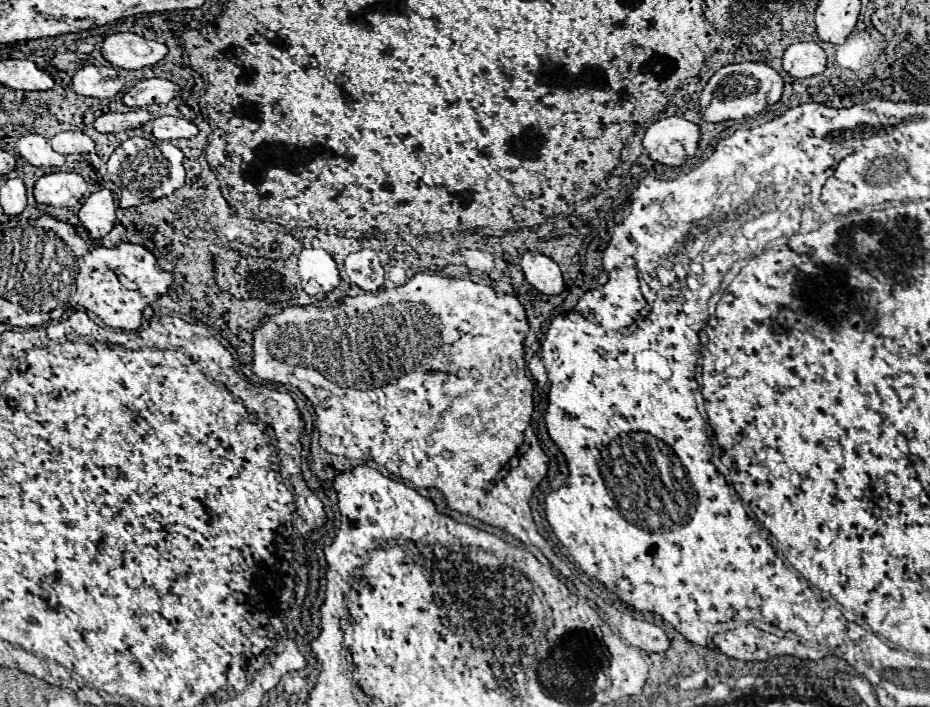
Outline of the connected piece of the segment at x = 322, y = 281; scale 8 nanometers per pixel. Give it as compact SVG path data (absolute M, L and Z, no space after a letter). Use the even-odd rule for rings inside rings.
M303 249L299 253L297 265L301 285L311 297L321 299L325 293L333 291L341 281L337 263L325 249Z

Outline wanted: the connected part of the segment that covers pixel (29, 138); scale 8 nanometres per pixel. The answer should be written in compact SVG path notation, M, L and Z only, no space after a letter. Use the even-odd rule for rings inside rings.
M25 135L17 143L17 151L23 159L27 159L35 167L63 167L65 155L55 153L45 137L41 135Z

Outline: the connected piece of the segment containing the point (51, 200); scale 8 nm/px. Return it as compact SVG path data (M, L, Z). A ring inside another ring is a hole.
M67 171L41 175L35 183L37 203L53 207L73 207L81 201L85 191L87 191L85 179L77 173L67 173Z

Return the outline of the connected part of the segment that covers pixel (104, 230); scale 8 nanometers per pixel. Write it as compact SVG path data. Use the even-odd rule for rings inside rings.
M99 189L91 193L91 197L79 209L81 225L87 229L89 237L101 239L105 237L115 225L115 199L113 191Z

